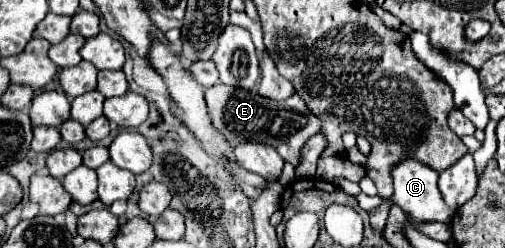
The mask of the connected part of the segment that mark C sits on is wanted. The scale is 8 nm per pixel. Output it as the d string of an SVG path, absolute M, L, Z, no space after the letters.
M406 161L400 163L398 167L394 167L392 171L394 177L394 195L390 197L392 205L398 205L406 217L416 219L418 223L432 223L432 221L442 221L442 223L450 223L454 211L450 211L450 207L446 207L441 192L438 191L438 173L422 163L414 163L414 161Z

